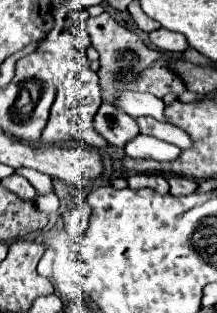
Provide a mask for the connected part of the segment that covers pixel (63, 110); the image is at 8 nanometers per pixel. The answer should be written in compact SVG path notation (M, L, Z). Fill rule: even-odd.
M71 49L67 57L61 61L55 87L57 87L57 99L53 103L49 123L41 135L41 145L55 145L63 141L81 141L89 147L103 149L107 147L107 141L93 129L93 117L97 109L101 107L101 89L99 89L99 77L91 71L85 53Z

